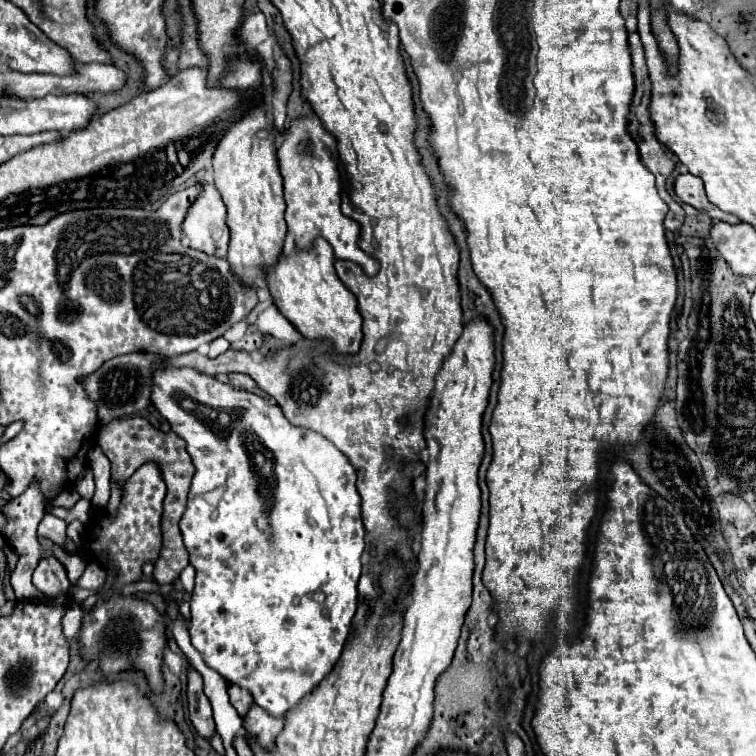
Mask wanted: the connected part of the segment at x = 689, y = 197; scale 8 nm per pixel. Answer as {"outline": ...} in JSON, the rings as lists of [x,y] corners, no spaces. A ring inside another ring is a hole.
{"outline":[[[680,174],[680,176],[676,178],[674,192],[676,192],[676,196],[678,196],[682,202],[694,206],[694,208],[700,210],[700,212],[706,212],[712,220],[722,220],[722,222],[728,222],[728,224],[738,224],[738,222],[740,222],[736,216],[726,214],[726,212],[722,212],[720,208],[716,208],[712,202],[708,202],[706,192],[704,192],[704,184],[700,182],[700,178],[696,178],[696,176],[692,176],[692,174]]]}

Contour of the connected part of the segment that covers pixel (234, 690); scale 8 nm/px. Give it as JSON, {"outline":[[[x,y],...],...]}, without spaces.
{"outline":[[[230,684],[228,694],[230,694],[230,704],[238,710],[238,714],[240,714],[240,716],[246,714],[246,710],[248,710],[250,704],[252,704],[252,696],[250,696],[246,690],[242,690],[240,686],[236,686],[236,684]]]}

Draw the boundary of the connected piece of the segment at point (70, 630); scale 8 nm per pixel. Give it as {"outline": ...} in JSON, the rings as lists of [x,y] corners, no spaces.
{"outline":[[[68,604],[66,606],[66,612],[64,612],[64,618],[62,618],[62,626],[64,626],[64,636],[68,640],[72,640],[80,628],[80,620],[82,620],[82,610],[78,604]]]}

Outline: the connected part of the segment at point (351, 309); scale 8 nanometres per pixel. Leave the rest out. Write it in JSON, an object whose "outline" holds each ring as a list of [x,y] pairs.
{"outline":[[[318,238],[318,242],[314,242],[312,250],[294,250],[290,256],[280,256],[278,264],[268,270],[266,282],[268,282],[270,294],[272,294],[278,310],[294,324],[294,328],[304,338],[328,340],[336,354],[356,354],[362,344],[362,314],[358,312],[356,296],[340,282],[332,264],[334,264],[332,246],[328,242],[324,242],[324,238]]]}

